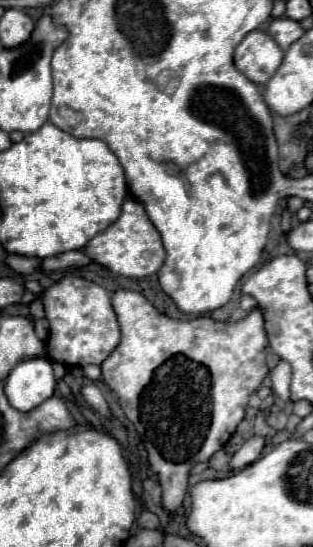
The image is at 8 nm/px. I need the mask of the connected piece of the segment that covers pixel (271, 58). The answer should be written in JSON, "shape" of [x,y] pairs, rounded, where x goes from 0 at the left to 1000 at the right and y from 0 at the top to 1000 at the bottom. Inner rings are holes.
{"shape":[[[837,55],[799,59],[748,95],[754,124],[812,154],[856,150],[895,121],[901,106],[907,95],[895,84]]]}

